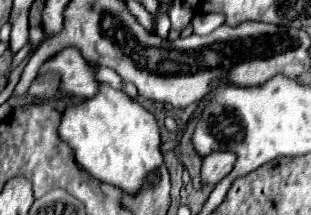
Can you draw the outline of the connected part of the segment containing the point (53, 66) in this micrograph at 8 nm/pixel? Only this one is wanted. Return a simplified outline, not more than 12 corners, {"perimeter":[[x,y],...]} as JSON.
{"perimeter":[[76,48],[48,58],[40,72],[56,72],[62,90],[92,98],[98,80]]}

